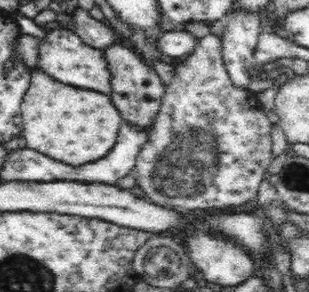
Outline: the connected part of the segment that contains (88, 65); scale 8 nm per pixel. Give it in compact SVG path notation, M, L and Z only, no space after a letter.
M54 29L49 31L47 37L42 40L39 49L38 66L55 80L77 86L77 88L89 88L103 94L111 91L112 76L102 49L93 48L72 30Z

